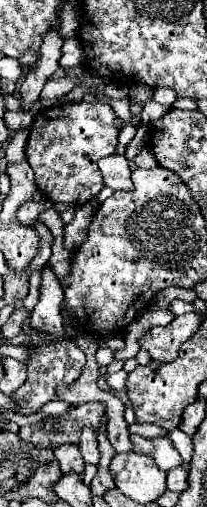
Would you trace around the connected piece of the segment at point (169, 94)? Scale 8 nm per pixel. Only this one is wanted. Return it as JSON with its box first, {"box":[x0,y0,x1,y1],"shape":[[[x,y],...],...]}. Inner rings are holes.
{"box":[154,88,178,108],"shape":[[[156,88],[154,90],[154,100],[164,104],[166,108],[170,108],[178,100],[178,94],[172,88]]]}

